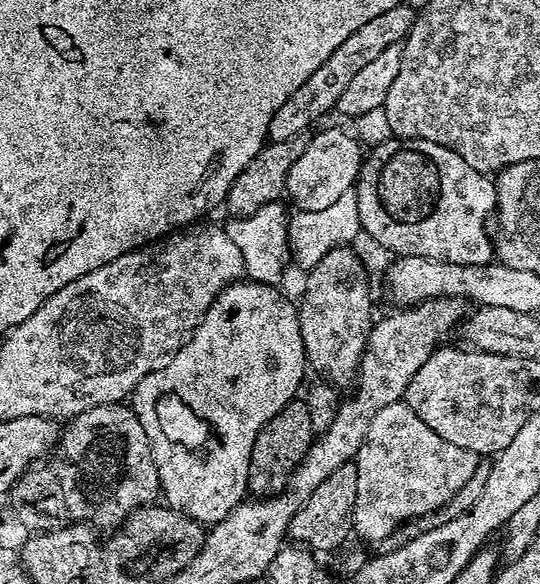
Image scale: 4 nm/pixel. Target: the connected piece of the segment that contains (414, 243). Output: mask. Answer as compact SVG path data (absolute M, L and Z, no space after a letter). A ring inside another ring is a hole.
M378 143L365 146L361 153L360 171L352 187L355 201L358 204L358 225L362 239L369 243L374 250L396 263L419 260L439 266L472 265L481 257L480 255L480 226L484 223L486 215L486 195L476 184L476 179L471 170L461 165L454 157L430 147L430 157L440 159L438 163L444 165L442 183L444 183L444 197L440 201L438 215L432 217L432 225L420 225L418 229L410 231L408 243L396 237L386 235L386 225L382 225L382 211L374 193L376 185L376 171L378 171ZM426 227L426 229L424 229Z

